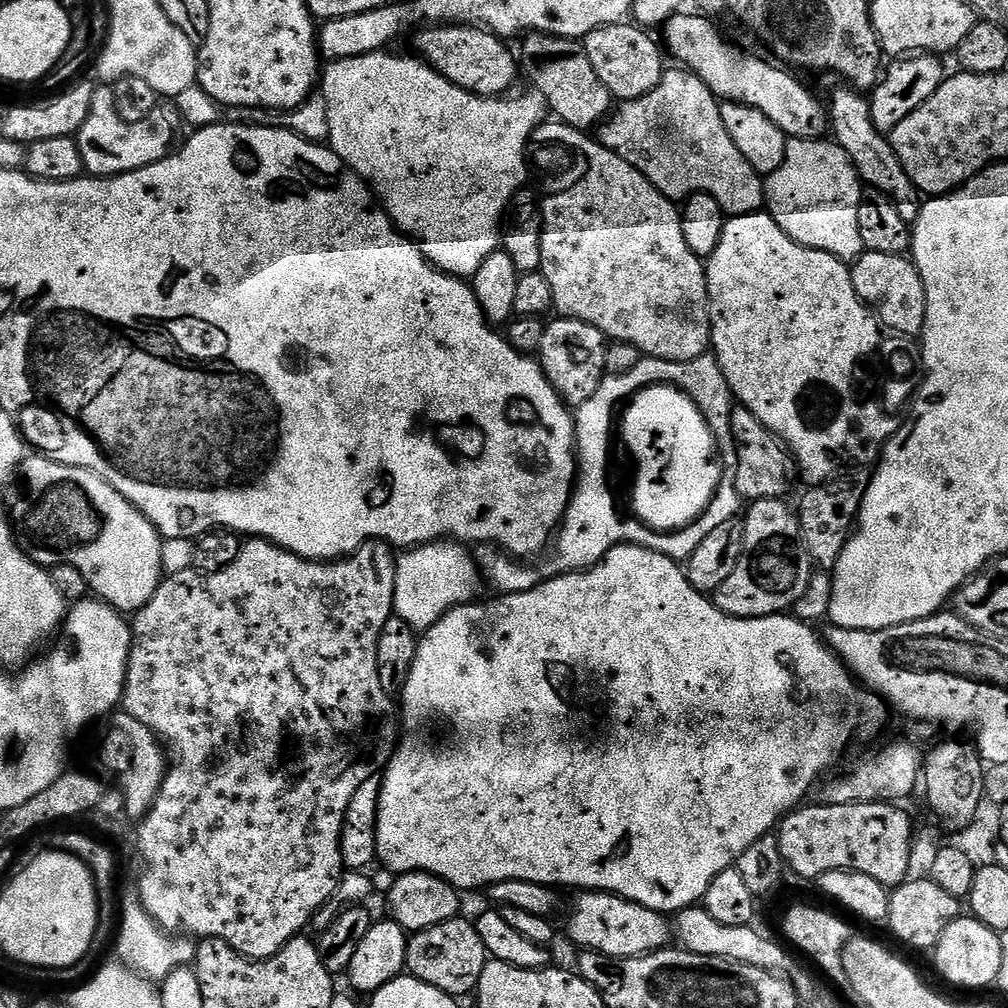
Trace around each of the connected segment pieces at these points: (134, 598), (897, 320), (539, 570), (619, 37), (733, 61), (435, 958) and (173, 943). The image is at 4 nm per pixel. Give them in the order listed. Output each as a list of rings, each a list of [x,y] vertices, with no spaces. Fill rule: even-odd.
[[[43,454],[32,455],[20,465],[11,493],[10,519],[21,550],[41,566],[74,565],[82,570],[89,589],[104,603],[121,614],[139,612],[146,606],[146,602],[150,602],[150,598],[154,598],[166,575],[162,564],[164,540],[159,528],[97,472],[91,472],[89,468],[59,464],[57,460]]]
[[[865,251],[851,265],[854,290],[863,304],[876,313],[881,325],[905,338],[916,338],[923,333],[926,318],[926,290],[916,265],[907,255]]]
[[[705,354],[687,360],[679,364],[669,360],[653,360],[642,358],[630,374],[618,374],[617,376],[605,375],[604,381],[594,390],[594,394],[586,403],[579,405],[575,409],[574,419],[576,422],[576,450],[578,453],[578,479],[574,485],[574,493],[571,503],[564,515],[564,521],[560,523],[558,535],[554,540],[556,553],[549,558],[545,564],[532,564],[536,562],[525,562],[517,558],[510,552],[495,544],[475,545],[474,555],[476,564],[480,567],[483,579],[488,580],[497,589],[497,593],[509,596],[515,592],[525,592],[534,586],[538,586],[544,580],[551,580],[553,576],[563,576],[565,572],[582,572],[594,567],[598,561],[605,556],[612,548],[619,544],[637,544],[643,548],[649,548],[655,552],[666,554],[677,562],[687,561],[692,555],[692,551],[722,522],[736,520],[742,498],[736,489],[736,470],[731,463],[728,464],[720,457],[720,444],[717,443],[720,436],[727,437],[730,429],[728,423],[732,417],[734,407],[734,397],[728,388],[726,378],[722,374],[715,355]],[[644,392],[676,392],[676,396],[682,396],[692,404],[696,416],[700,416],[700,424],[704,424],[705,430],[709,433],[708,440],[712,445],[708,451],[708,465],[712,471],[712,493],[708,495],[708,500],[704,500],[704,508],[696,512],[684,524],[672,524],[668,528],[660,528],[660,524],[652,524],[652,520],[644,520],[644,515],[640,512],[636,504],[636,488],[640,485],[640,459],[636,457],[636,452],[632,452],[632,444],[628,444],[628,412],[636,408],[636,400],[644,396]]]
[[[621,22],[607,24],[583,37],[584,52],[590,58],[590,66],[594,66],[598,78],[602,78],[602,86],[606,86],[617,101],[640,100],[658,86],[665,74],[665,53],[661,45],[656,45],[644,32],[647,31],[635,23]]]
[[[681,10],[676,13],[675,16],[672,17],[671,20],[668,21],[667,24],[663,25],[662,32],[664,32],[664,40],[663,43],[666,45],[668,43],[667,51],[670,53],[672,51],[672,56],[676,60],[681,60],[683,67],[687,69],[687,71],[690,71],[696,75],[697,78],[699,78],[702,82],[706,82],[706,86],[709,88],[709,90],[712,91],[713,94],[716,95],[717,98],[719,98],[721,101],[724,102],[731,102],[731,103],[740,103],[745,104],[750,108],[758,109],[762,115],[767,118],[768,120],[774,122],[777,131],[780,131],[783,135],[786,134],[785,137],[788,138],[795,138],[798,140],[821,140],[823,139],[830,130],[830,116],[829,113],[824,110],[819,102],[819,100],[794,76],[791,71],[788,71],[787,69],[784,69],[783,67],[780,67],[779,65],[776,65],[775,63],[768,63],[756,56],[750,56],[740,50],[738,50],[736,47],[732,46],[728,41],[724,40],[724,36],[722,33],[719,32],[718,29],[715,28],[713,21],[709,19],[707,15],[704,14],[695,14],[696,16],[691,16],[690,13],[688,13],[688,10]]]
[[[457,918],[447,920],[430,930],[411,933],[408,942],[407,971],[422,982],[442,990],[448,996],[464,998],[464,995],[475,993],[482,978],[482,970],[489,962],[486,946],[478,938],[478,930],[471,919]]]
[[[132,894],[125,898],[124,913],[120,916],[120,937],[116,940],[116,948],[120,951],[119,959],[132,971],[147,976],[153,982],[163,982],[174,970],[195,965],[197,947],[195,939],[183,934],[169,934],[161,928],[140,903],[139,895]]]

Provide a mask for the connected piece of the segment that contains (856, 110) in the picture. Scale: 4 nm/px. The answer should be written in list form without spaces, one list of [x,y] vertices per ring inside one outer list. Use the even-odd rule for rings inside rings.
[[[840,87],[844,88],[838,89],[833,94],[832,108],[830,106],[830,116],[834,121],[834,134],[836,130],[835,143],[840,144],[842,150],[846,150],[846,154],[852,159],[852,164],[856,167],[856,173],[867,187],[877,188],[879,192],[889,196],[898,206],[904,220],[915,221],[921,210],[918,200],[916,204],[918,189],[914,186],[910,174],[906,174],[898,154],[892,149],[891,139],[885,133],[879,132],[874,126],[874,122],[870,118],[869,101],[865,97],[863,100],[860,97],[863,95],[851,87]]]

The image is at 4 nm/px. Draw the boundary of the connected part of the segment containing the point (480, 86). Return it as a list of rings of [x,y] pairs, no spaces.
[[[471,24],[428,26],[417,31],[415,36],[415,51],[447,80],[468,92],[500,98],[515,89],[512,87],[516,84],[516,60],[512,57],[511,50],[504,45],[507,43],[487,28]]]

